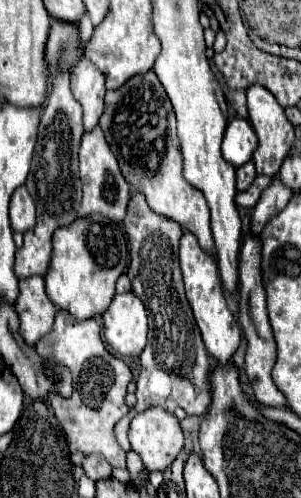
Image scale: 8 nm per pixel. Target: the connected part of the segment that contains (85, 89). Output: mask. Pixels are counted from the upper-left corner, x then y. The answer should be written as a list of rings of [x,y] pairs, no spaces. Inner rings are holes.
[[[84,56],[70,68],[70,90],[82,106],[84,128],[92,130],[104,112],[104,76]]]

